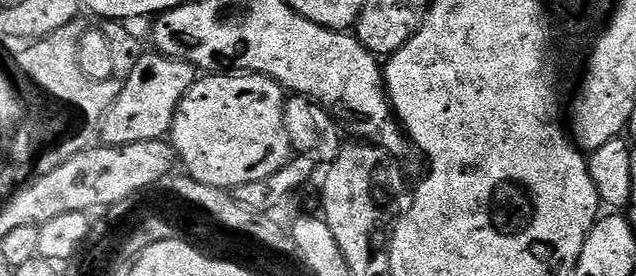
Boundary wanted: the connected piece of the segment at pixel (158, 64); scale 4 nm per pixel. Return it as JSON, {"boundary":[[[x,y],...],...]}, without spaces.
{"boundary":[[[157,51],[142,53],[140,63],[127,77],[106,120],[100,126],[102,141],[107,145],[131,145],[145,141],[161,141],[169,134],[178,104],[198,80],[200,73],[187,61],[166,57]]]}

